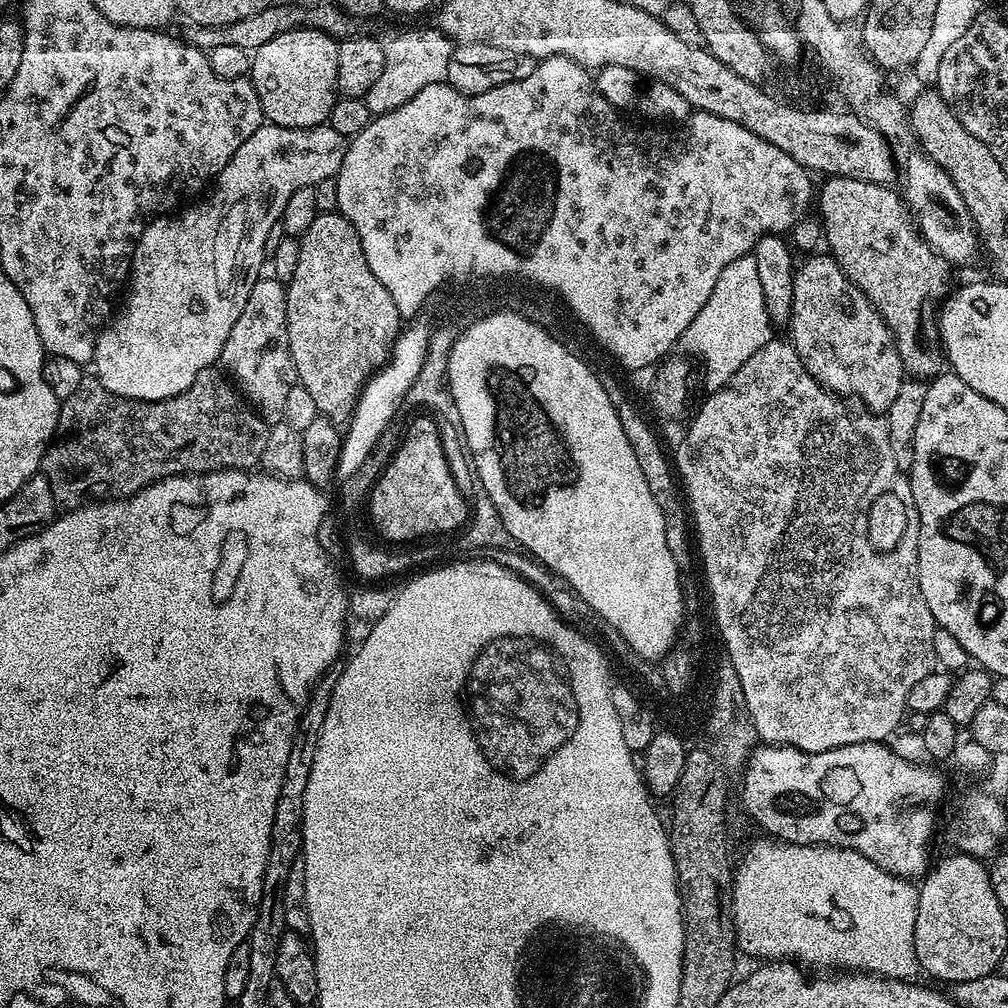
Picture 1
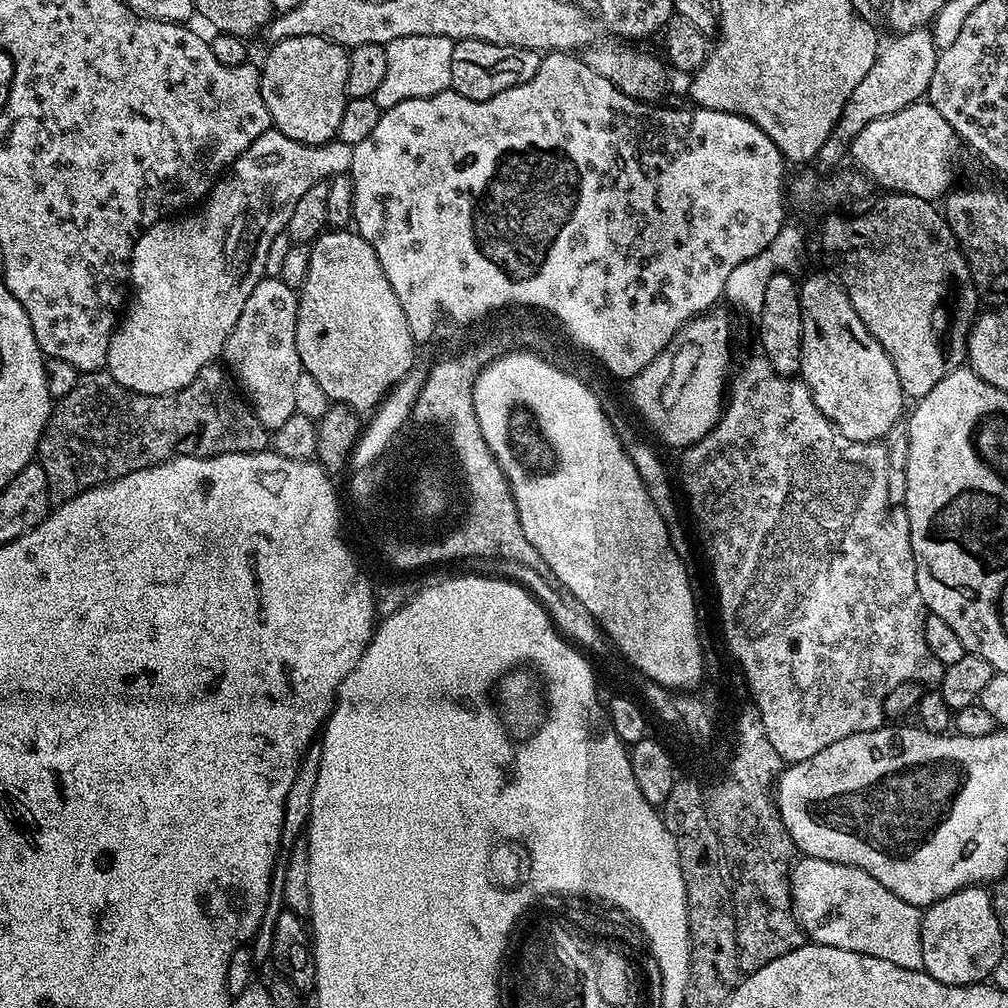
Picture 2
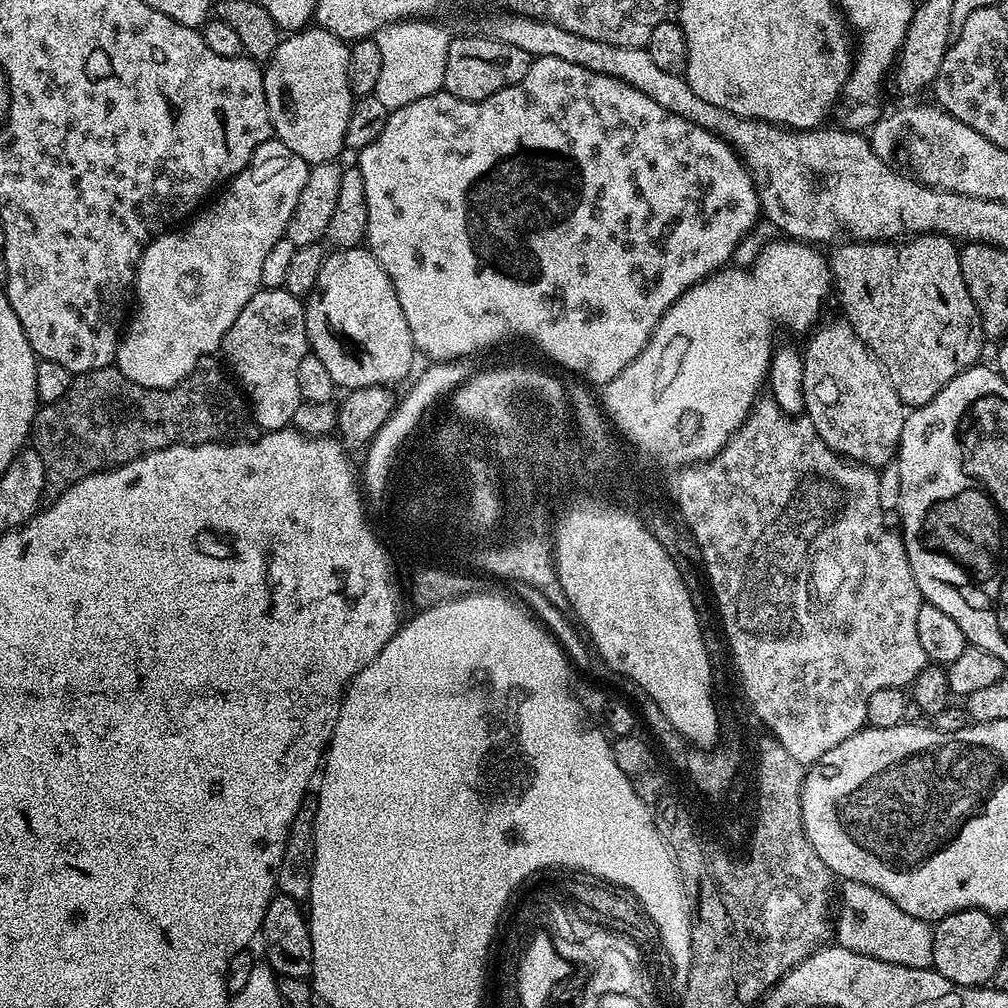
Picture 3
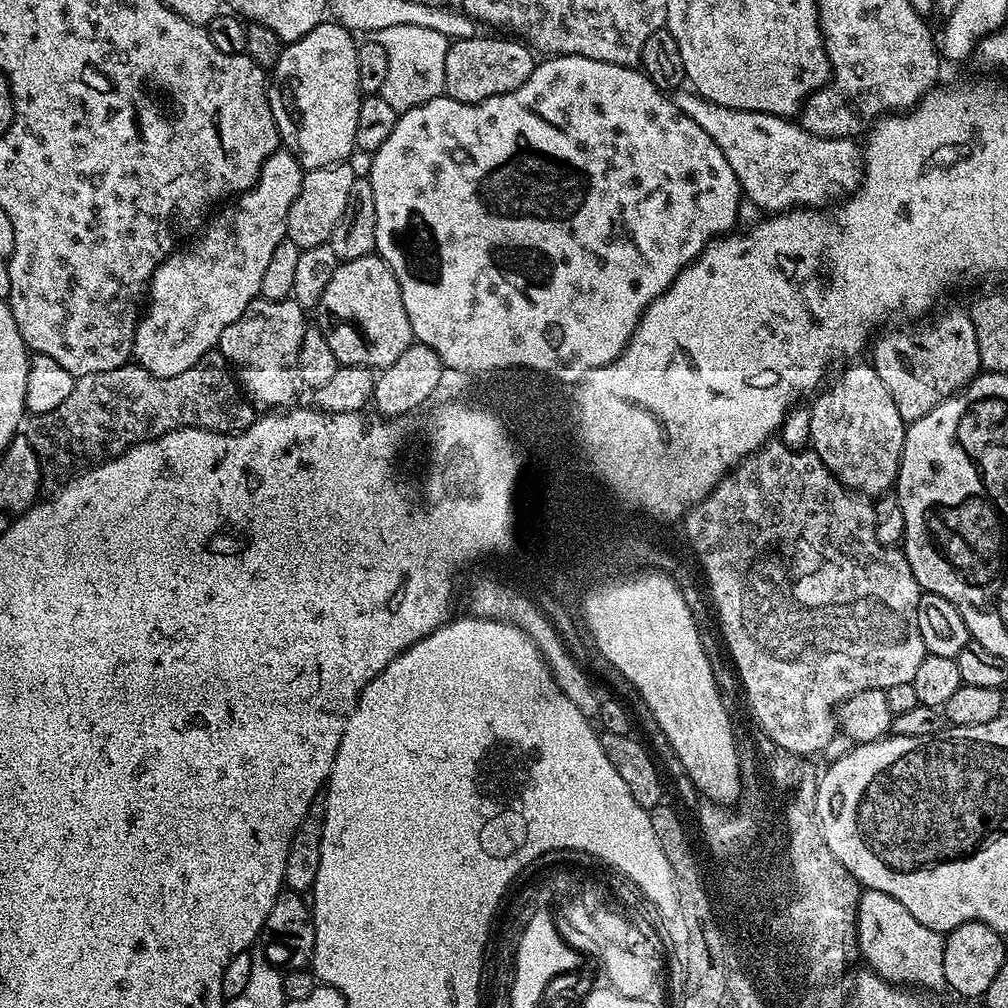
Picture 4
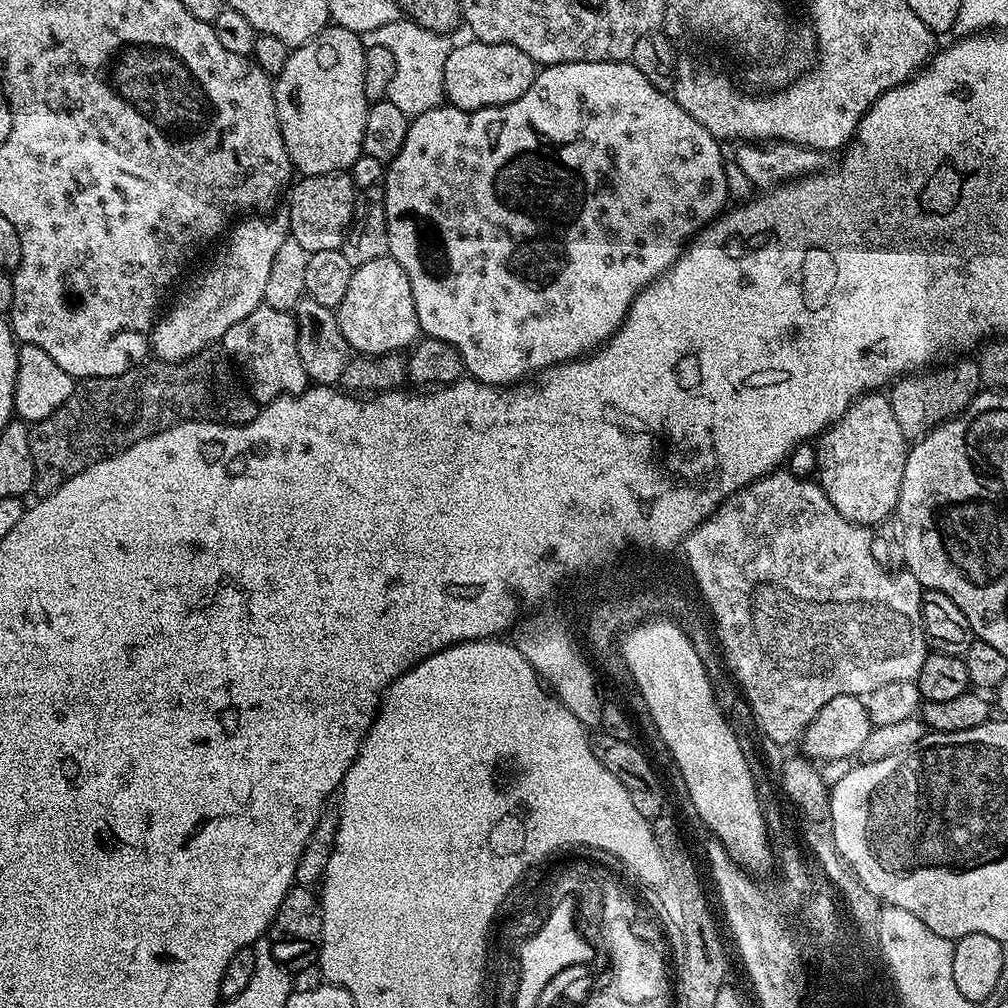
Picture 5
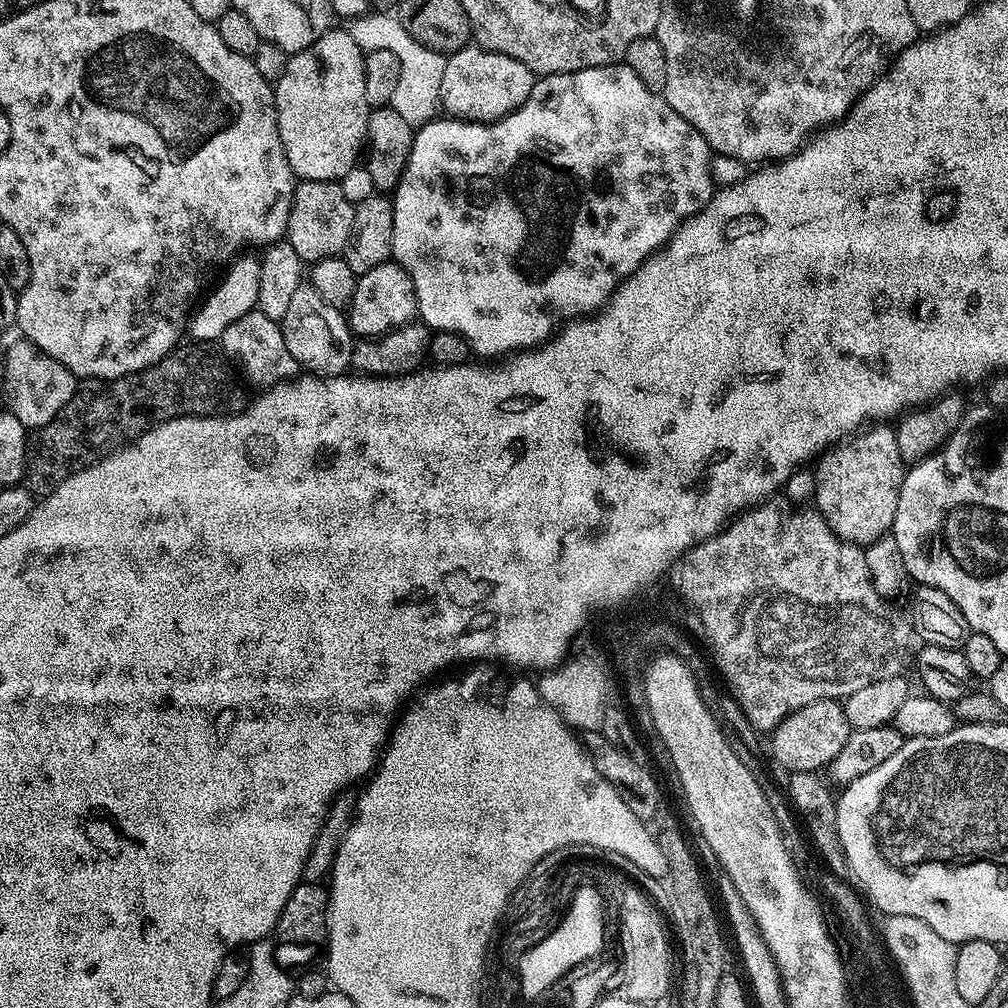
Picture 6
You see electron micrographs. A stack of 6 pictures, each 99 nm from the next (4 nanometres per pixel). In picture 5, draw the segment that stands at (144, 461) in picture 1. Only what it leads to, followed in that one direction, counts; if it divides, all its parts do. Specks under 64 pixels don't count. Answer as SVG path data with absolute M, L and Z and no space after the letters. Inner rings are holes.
M209 346L205 348L203 352L195 352L195 354L187 356L184 360L165 362L163 360L153 359L151 361L152 364L148 363L149 362L144 362L135 368L127 368L125 372L117 376L91 376L89 380L80 380L79 383L73 387L70 398L66 398L66 402L62 402L62 406L58 406L58 410L54 410L54 414L50 414L50 418L42 418L41 420L35 421L35 423L29 427L30 458L34 458L34 474L36 475L34 492L37 497L43 498L49 496L51 492L61 488L70 478L74 478L74 474L86 470L94 462L104 460L107 456L118 454L122 450L134 446L134 442L142 442L142 438L153 436L156 432L171 428L174 424L179 424L185 420L210 420L217 424L226 425L249 424L257 414L257 401L252 399L252 393L249 392L247 387L242 383L237 369L233 367L227 355L225 355L219 347Z

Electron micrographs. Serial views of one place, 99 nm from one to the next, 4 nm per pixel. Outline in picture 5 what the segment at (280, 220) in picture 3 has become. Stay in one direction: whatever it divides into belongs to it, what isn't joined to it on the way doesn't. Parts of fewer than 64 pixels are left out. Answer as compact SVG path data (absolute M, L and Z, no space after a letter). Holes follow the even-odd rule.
M256 218L241 219L227 233L228 248L213 258L212 265L201 274L196 289L186 293L168 313L165 311L157 319L150 333L150 348L155 359L175 362L195 352L203 352L205 348L223 341L226 330L230 330L234 322L242 322L246 314L264 304L263 290L274 254L289 231L287 223L281 221L279 224L276 220L252 219Z

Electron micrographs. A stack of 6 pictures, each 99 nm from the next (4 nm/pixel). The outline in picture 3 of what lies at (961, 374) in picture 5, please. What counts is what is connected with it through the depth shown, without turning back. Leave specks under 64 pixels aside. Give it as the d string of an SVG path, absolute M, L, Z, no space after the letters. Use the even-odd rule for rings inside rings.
M916 234L905 244L896 243L900 242L837 243L831 249L832 256L830 252L832 283L844 307L843 319L879 360L900 401L909 409L921 408L935 398L946 382L981 359L980 351L986 345L986 337L974 298L970 298L970 290L966 290L966 278L962 278L957 241L951 236Z

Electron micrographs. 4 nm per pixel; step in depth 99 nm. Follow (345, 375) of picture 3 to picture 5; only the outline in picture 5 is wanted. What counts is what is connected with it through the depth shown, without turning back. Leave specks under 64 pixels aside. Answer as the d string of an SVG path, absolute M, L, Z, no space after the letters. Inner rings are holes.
M390 255L382 258L374 258L374 262L366 262L353 267L350 284L346 286L346 294L343 295L339 305L334 309L336 325L342 334L342 338L348 343L353 353L365 356L383 356L395 353L397 350L411 349L417 343L421 335L420 323L414 310L410 282L398 266L398 262Z

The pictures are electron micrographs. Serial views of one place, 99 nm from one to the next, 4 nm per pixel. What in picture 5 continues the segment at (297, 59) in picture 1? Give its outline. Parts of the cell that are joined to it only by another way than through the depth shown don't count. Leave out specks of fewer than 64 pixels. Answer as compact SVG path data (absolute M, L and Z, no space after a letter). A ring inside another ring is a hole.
M329 26L323 28L318 35L310 38L304 44L293 47L286 58L286 66L282 66L282 70L274 78L272 85L272 93L274 94L274 102L276 103L276 117L280 123L282 130L282 138L284 145L288 151L288 159L293 169L297 168L300 176L317 176L318 174L330 174L331 172L348 172L356 164L356 159L361 159L364 147L362 146L362 134L366 130L366 114L368 113L368 105L370 101L366 98L366 90L364 89L364 75L366 74L366 62L364 61L364 53L366 45L362 39L361 33L351 32L345 28L337 28Z

